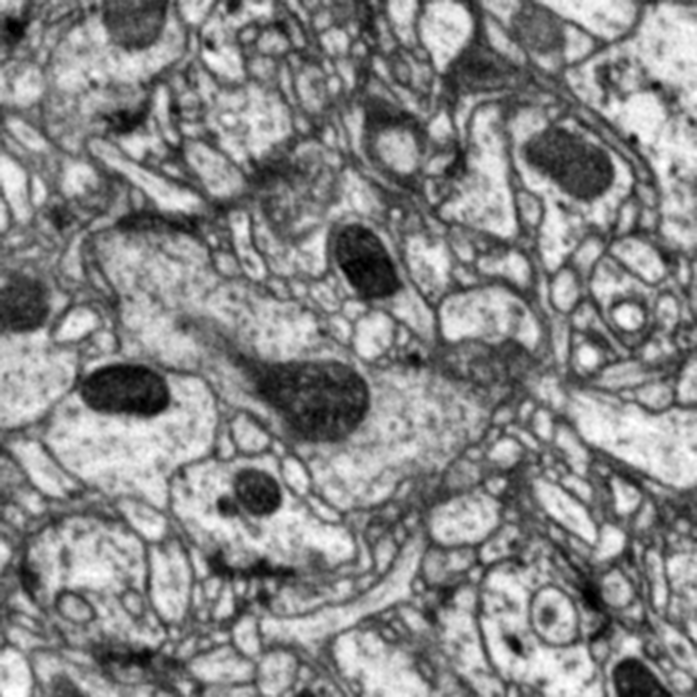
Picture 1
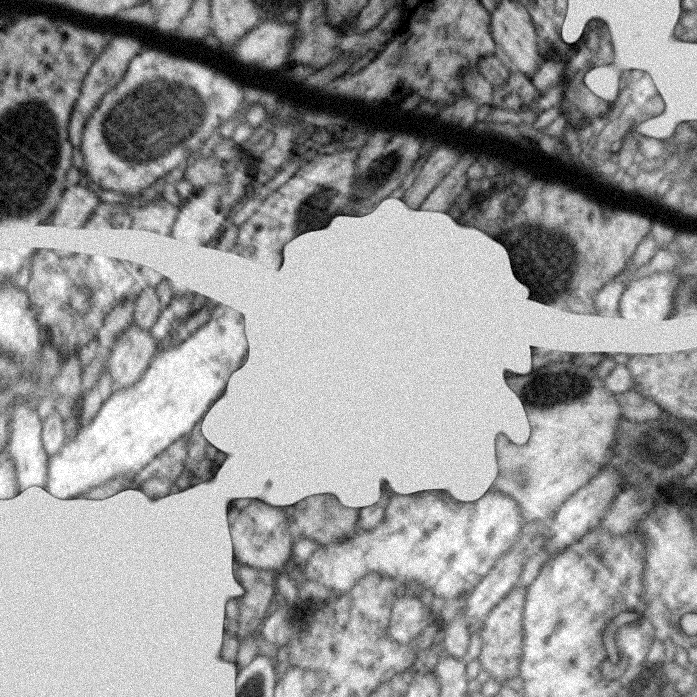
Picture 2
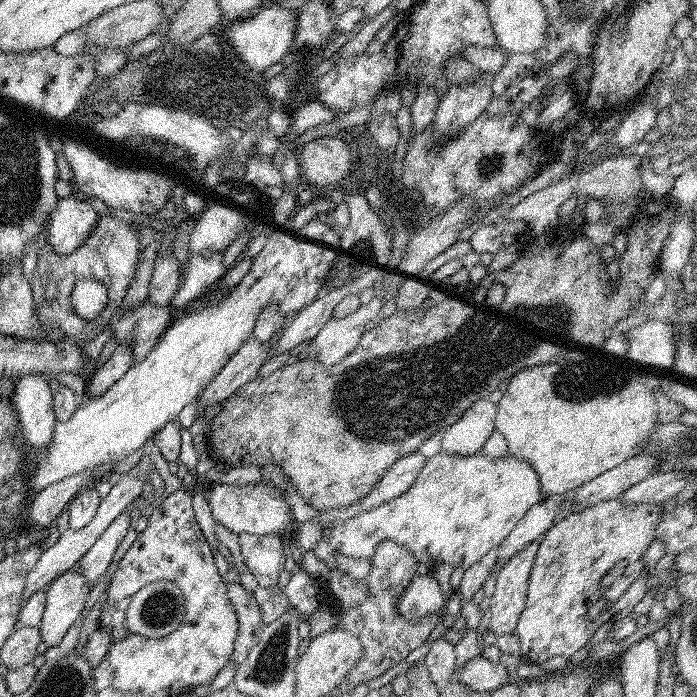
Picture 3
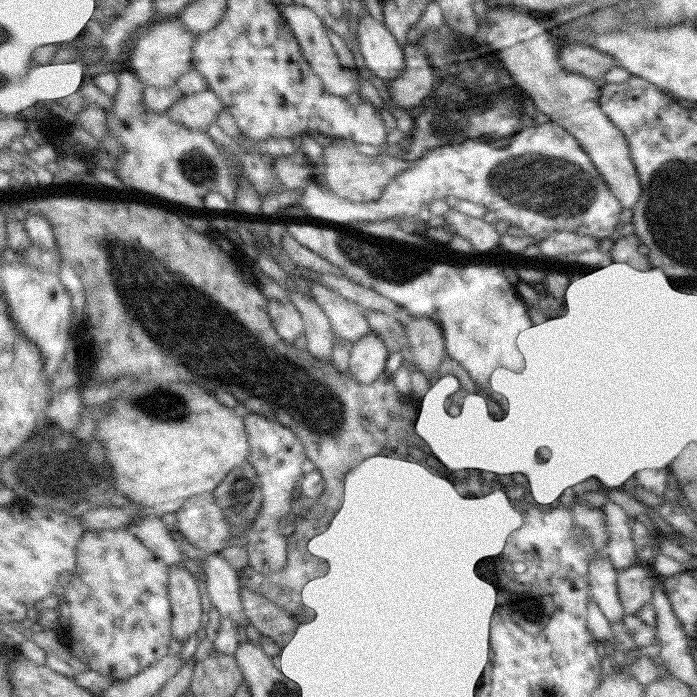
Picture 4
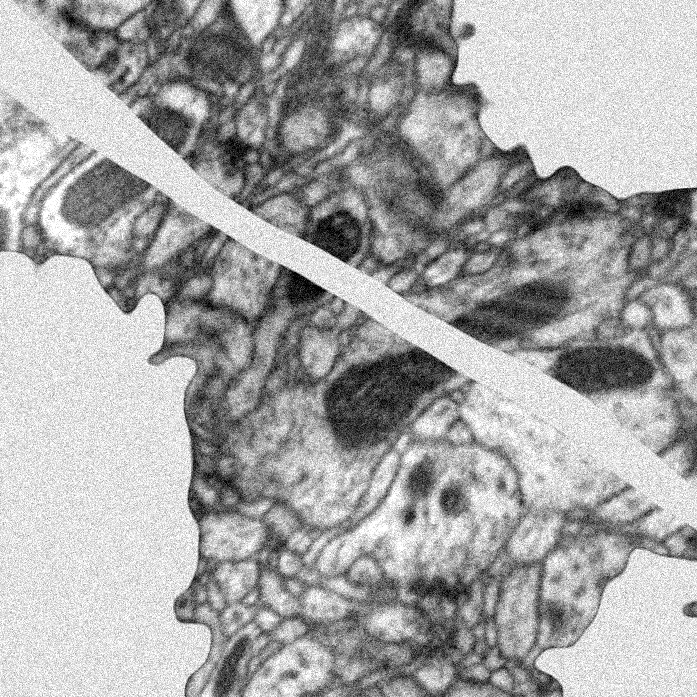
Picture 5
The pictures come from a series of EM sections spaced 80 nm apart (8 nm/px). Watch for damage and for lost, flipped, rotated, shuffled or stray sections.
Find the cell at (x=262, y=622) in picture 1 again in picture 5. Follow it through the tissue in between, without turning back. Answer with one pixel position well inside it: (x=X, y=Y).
(x=273, y=596)

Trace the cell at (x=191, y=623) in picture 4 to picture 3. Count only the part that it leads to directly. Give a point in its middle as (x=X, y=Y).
(x=508, y=601)

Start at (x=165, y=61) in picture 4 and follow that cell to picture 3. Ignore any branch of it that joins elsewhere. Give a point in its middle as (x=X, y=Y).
(x=515, y=10)

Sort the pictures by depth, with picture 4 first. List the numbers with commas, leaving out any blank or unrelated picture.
4, 2, 3, 5, 1

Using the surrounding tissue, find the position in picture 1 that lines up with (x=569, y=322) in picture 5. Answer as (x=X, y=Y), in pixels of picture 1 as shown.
(x=155, y=342)

